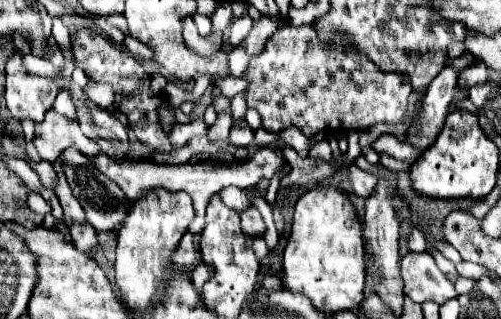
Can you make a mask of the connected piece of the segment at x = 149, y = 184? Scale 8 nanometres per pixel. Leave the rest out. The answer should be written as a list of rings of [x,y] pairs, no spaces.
[[[258,148],[256,154],[244,162],[238,160],[202,160],[198,164],[158,164],[158,162],[150,162],[150,160],[142,160],[142,162],[134,162],[134,160],[112,160],[106,154],[98,154],[96,158],[88,158],[90,162],[96,164],[96,168],[108,176],[110,180],[114,180],[122,192],[126,194],[126,198],[130,202],[138,200],[140,196],[144,196],[146,192],[154,192],[154,188],[166,188],[168,192],[188,192],[192,202],[194,202],[195,217],[188,227],[188,231],[192,234],[199,234],[205,226],[205,213],[208,198],[214,196],[220,188],[224,186],[238,186],[238,188],[252,188],[256,186],[258,180],[262,178],[272,178],[280,172],[288,172],[290,164],[272,148]]]

